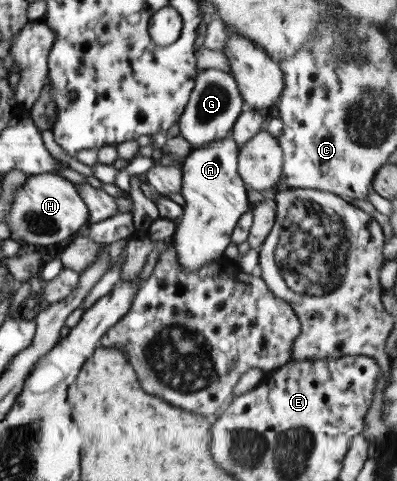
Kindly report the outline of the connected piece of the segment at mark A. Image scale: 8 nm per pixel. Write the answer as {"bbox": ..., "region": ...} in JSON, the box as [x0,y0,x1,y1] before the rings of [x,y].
{"bbox":[171,135,249,271],"region":[[[225,135],[223,139],[207,143],[189,153],[180,161],[184,199],[182,215],[175,221],[171,246],[177,253],[177,261],[185,271],[197,271],[203,263],[223,257],[231,232],[242,213],[249,209],[244,182],[237,173],[238,146]]]}

